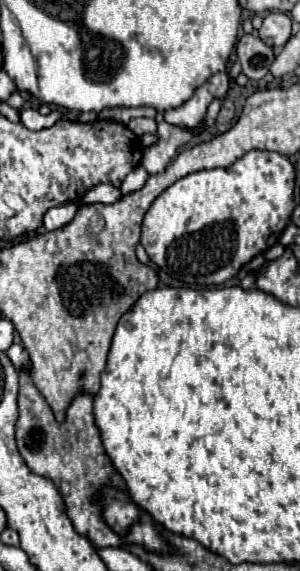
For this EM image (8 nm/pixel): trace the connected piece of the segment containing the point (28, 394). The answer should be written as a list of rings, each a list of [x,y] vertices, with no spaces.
[[[21,371],[19,373],[19,419],[17,419],[17,447],[21,457],[25,459],[27,467],[41,475],[47,477],[55,483],[59,489],[65,505],[67,505],[67,515],[71,523],[75,525],[77,533],[87,537],[93,545],[97,547],[119,547],[123,539],[115,535],[101,519],[99,513],[99,503],[93,503],[97,499],[99,489],[103,485],[115,485],[115,487],[125,487],[125,481],[121,475],[113,469],[109,457],[105,455],[103,443],[99,429],[95,425],[95,415],[93,415],[93,397],[89,393],[77,395],[67,409],[67,421],[59,425],[53,417],[51,407],[47,405],[45,397],[39,393],[39,389],[33,385],[31,377]]]

